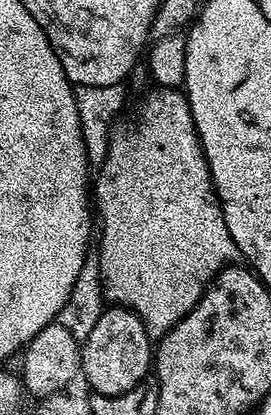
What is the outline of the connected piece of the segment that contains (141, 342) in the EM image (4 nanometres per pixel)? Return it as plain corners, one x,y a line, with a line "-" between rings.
109,306
95,322
94,329
80,348
80,369
97,395
121,395
145,382
154,363
154,343
147,327
130,309

